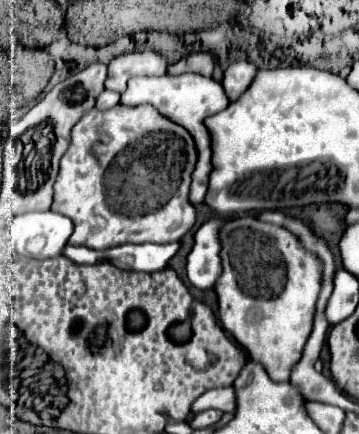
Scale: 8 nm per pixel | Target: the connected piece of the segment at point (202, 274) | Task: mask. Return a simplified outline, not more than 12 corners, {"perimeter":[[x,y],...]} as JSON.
{"perimeter":[[213,219],[195,233],[187,277],[197,289],[221,273],[219,227]]}

